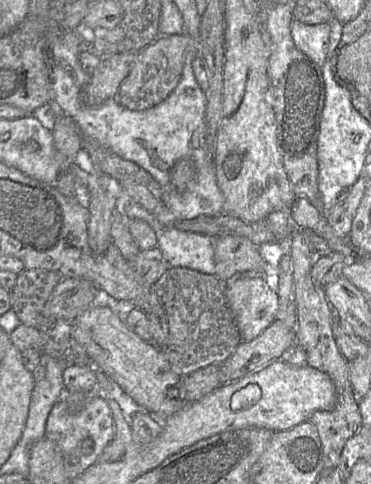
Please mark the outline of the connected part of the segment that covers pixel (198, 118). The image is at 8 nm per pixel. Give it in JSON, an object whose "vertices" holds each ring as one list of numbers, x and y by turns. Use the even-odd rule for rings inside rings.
{"vertices":[[45,29,43,36,50,68,52,101,75,121,81,136,100,144,125,160,136,163,148,172,163,188,162,206,170,214,175,215,176,220,191,220,199,216,214,216,225,212,225,198,218,186,215,173,214,153,206,140,206,95,197,83,192,67,194,59,198,56,196,47,187,49,181,79,173,92,160,104,146,110,134,111,122,106,116,98,112,98,98,107,91,108,84,105,81,98,81,91,90,79,90,75,82,69,79,62,78,55,83,48,81,38,73,31,63,32,60,35,49,35],[182,158,192,159,197,169,195,181,191,188,184,192,178,191,170,180,171,168]]}

